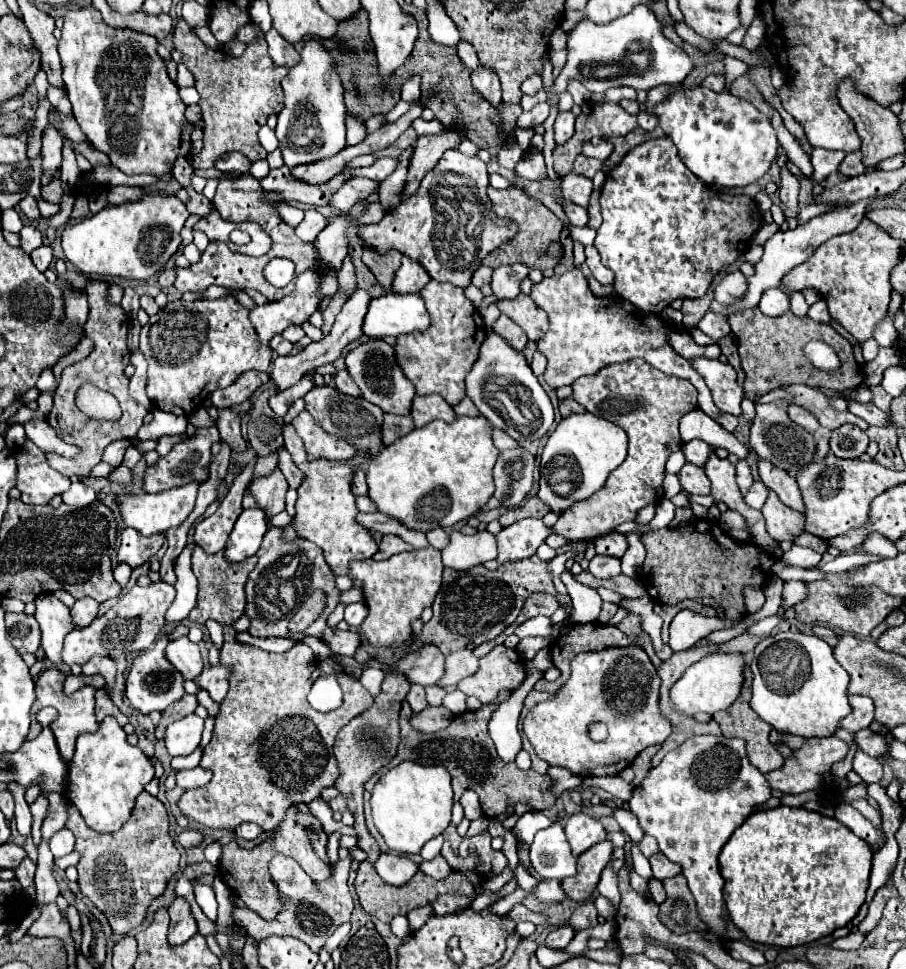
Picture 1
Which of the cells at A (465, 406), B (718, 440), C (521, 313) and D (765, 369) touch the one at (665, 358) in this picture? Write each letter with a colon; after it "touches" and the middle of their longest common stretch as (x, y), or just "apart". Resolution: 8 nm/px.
A: apart
B: touches (705, 413)
C: touches (545, 312)
D: apart

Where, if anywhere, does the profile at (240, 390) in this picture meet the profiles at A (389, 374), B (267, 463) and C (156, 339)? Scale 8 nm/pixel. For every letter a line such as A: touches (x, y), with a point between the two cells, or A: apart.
A: apart
B: apart
C: touches (237, 378)

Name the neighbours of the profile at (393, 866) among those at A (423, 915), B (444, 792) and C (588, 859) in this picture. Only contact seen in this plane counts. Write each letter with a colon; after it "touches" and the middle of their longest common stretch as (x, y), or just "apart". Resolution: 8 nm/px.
A: apart
B: touches (401, 854)
C: apart

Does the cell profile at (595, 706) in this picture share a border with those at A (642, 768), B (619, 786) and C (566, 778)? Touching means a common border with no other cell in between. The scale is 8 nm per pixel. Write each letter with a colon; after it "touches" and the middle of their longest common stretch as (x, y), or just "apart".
A: touches (643, 750)
B: touches (601, 775)
C: touches (567, 770)

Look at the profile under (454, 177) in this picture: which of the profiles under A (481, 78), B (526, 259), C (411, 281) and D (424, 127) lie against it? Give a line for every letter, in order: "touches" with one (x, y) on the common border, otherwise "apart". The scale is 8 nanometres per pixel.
A: apart
B: touches (503, 218)
C: touches (420, 263)
D: apart

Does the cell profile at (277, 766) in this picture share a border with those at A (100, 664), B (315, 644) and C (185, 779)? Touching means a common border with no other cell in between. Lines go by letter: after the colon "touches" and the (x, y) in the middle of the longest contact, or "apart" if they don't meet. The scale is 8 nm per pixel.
A: apart
B: touches (310, 648)
C: touches (206, 782)

